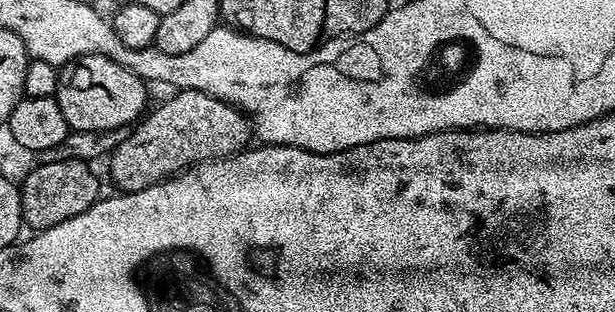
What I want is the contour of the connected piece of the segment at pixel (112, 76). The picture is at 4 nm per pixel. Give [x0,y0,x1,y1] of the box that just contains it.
[56,55,147,131]

